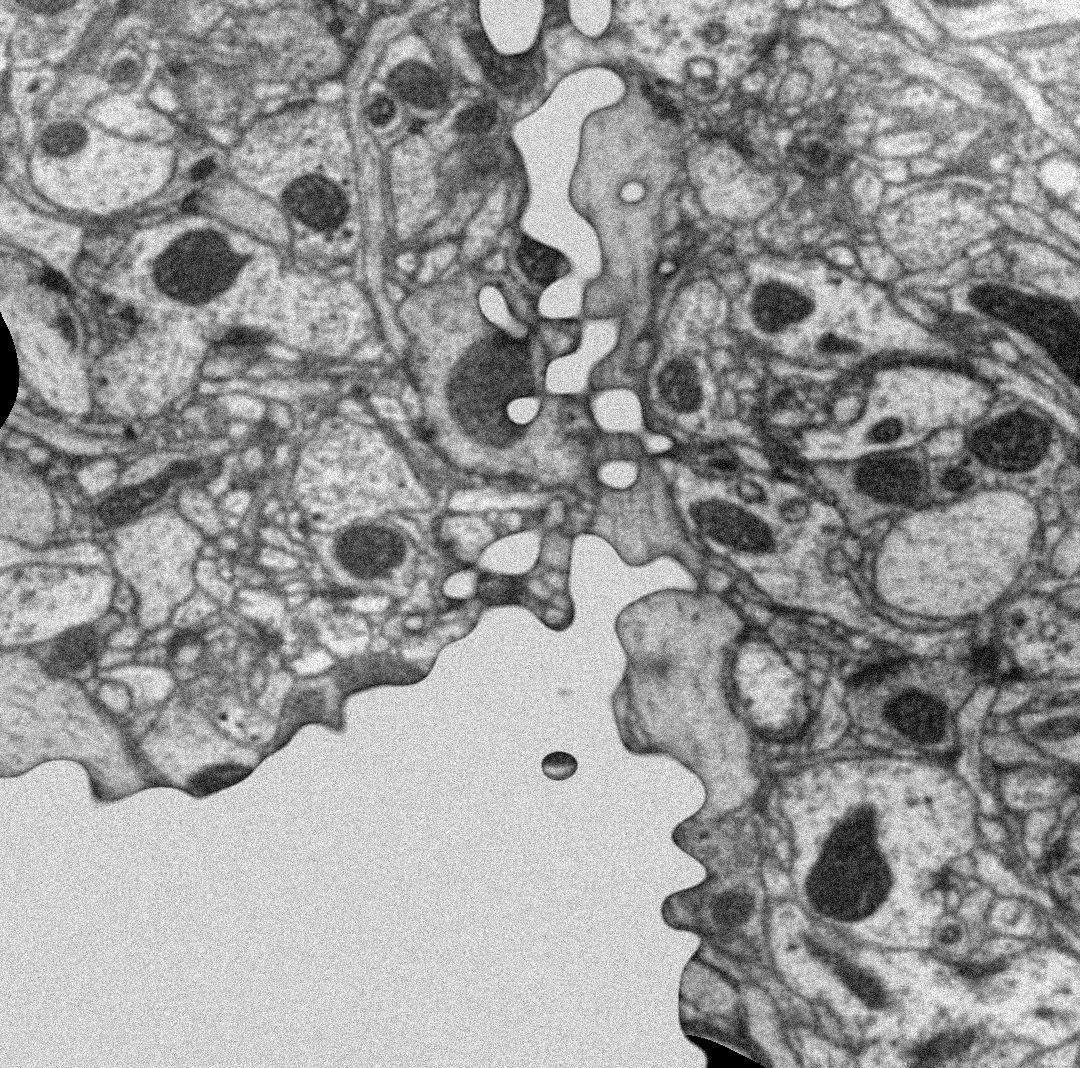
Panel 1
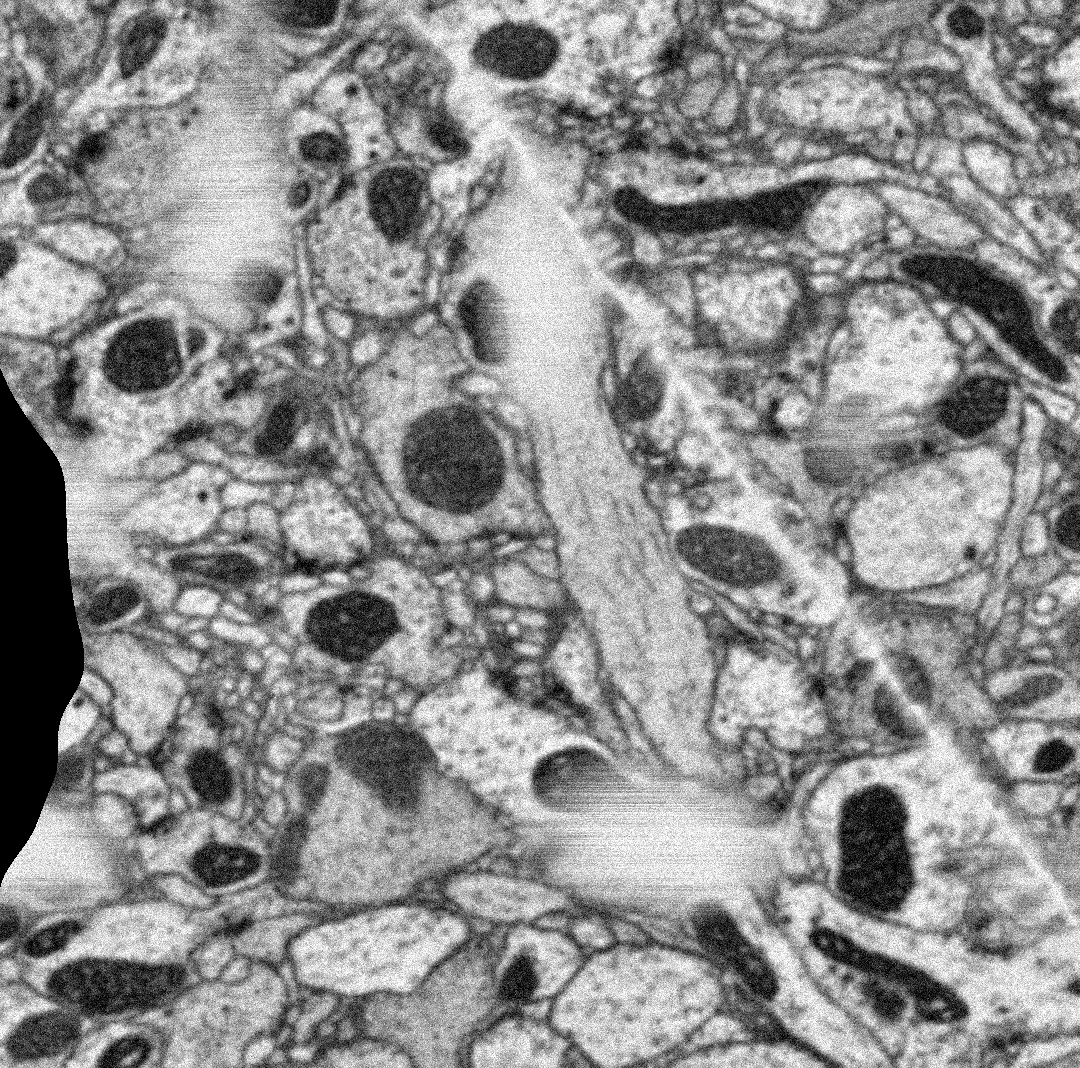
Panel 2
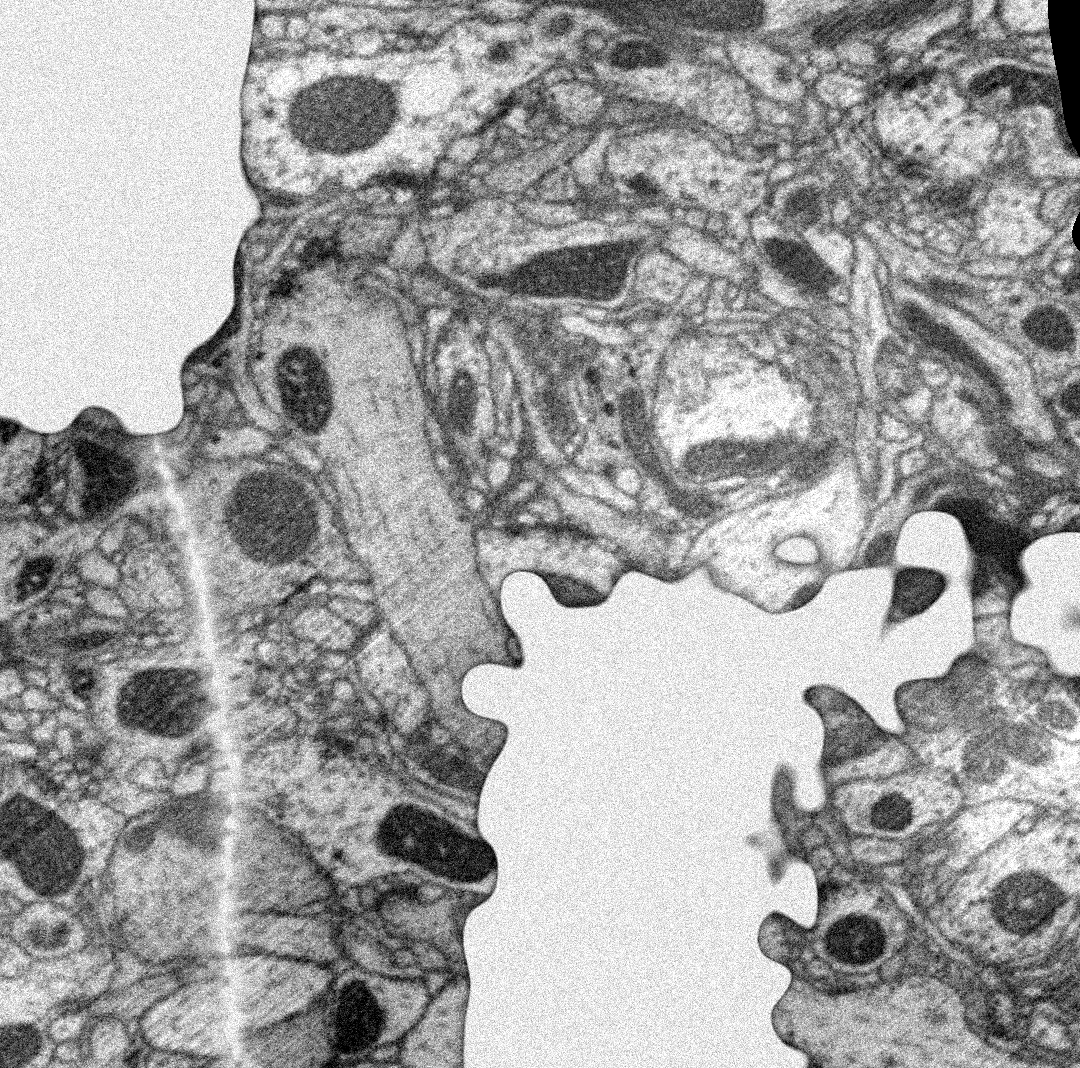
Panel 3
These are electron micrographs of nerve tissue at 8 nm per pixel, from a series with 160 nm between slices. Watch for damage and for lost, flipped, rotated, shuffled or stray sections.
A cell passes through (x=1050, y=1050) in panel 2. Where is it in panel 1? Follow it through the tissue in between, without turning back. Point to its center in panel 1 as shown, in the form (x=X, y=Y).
(x=1062, y=1058)

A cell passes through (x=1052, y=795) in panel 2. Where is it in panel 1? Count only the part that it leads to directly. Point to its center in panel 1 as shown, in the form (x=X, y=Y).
(x=1037, y=823)

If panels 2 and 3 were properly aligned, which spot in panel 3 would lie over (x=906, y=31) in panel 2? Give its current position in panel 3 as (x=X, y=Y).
(x=728, y=88)

